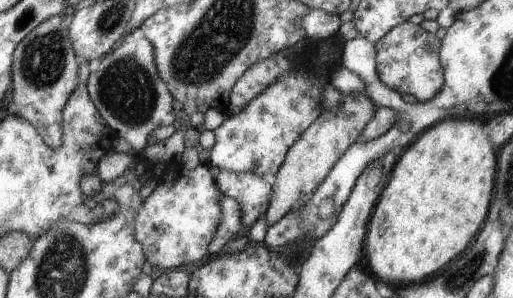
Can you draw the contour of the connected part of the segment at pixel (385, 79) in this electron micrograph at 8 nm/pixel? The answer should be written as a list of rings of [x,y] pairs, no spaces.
[[[409,21],[400,23],[375,42],[375,61],[379,79],[393,91],[412,94],[417,98],[417,102],[434,99],[446,82],[442,61],[439,59],[441,46],[442,40],[434,33],[422,29],[420,25]]]

